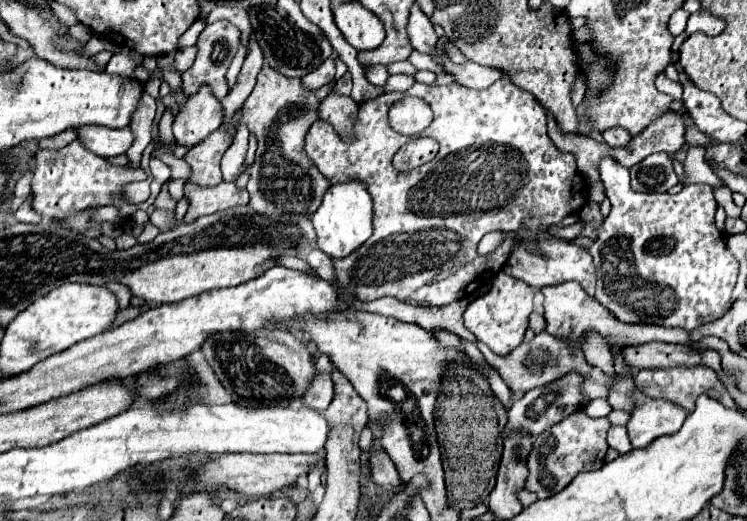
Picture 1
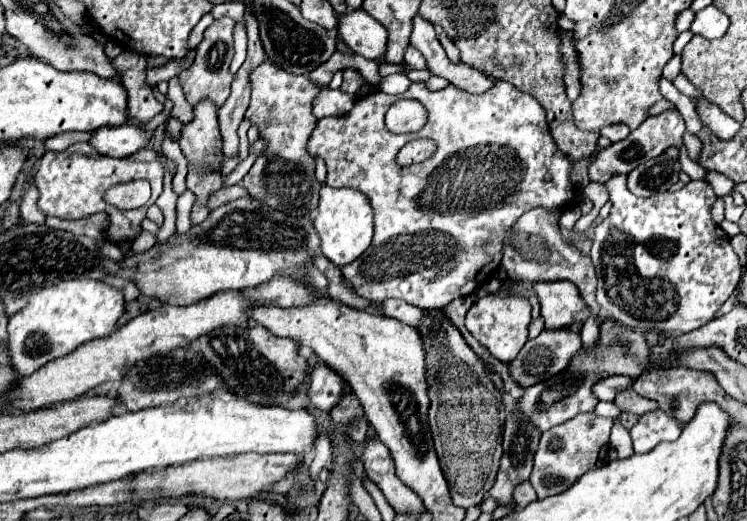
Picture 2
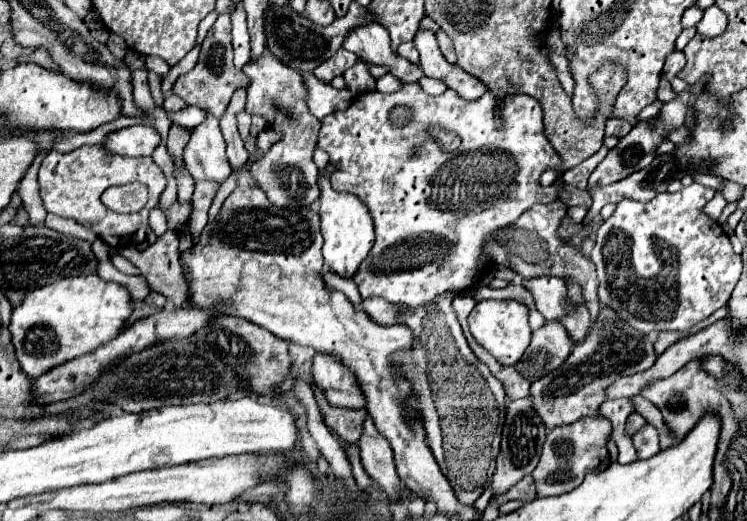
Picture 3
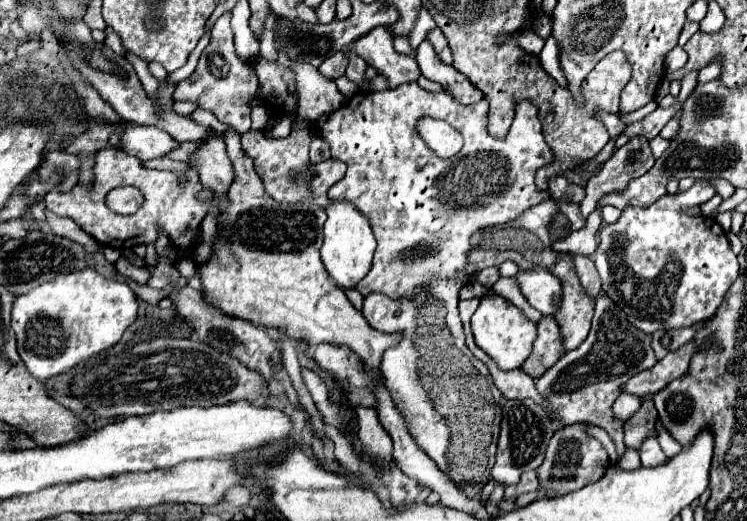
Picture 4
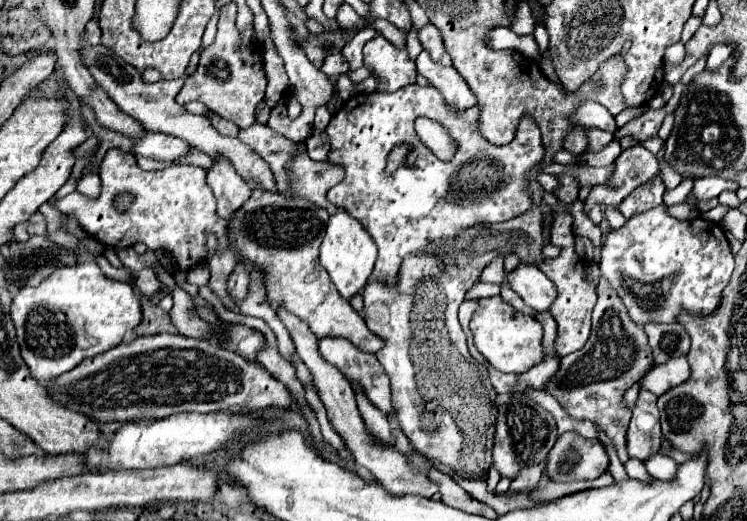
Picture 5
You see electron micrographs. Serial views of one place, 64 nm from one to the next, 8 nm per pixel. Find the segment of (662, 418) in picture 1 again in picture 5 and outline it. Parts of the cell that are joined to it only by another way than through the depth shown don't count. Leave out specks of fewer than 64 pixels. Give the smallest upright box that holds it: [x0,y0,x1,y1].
[646,454,678,482]

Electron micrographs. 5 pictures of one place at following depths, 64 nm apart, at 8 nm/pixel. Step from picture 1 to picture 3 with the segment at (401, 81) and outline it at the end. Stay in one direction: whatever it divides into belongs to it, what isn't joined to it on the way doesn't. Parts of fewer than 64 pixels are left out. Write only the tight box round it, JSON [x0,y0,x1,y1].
[376,74,402,92]

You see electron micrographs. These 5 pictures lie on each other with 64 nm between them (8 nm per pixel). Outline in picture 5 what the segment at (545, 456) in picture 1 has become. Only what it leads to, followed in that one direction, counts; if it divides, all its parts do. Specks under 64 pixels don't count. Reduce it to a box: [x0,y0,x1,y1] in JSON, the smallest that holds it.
[546,432,608,482]

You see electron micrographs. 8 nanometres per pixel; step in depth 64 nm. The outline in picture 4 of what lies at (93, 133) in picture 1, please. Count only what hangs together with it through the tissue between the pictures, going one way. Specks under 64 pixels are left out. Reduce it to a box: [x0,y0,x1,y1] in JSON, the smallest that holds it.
[120,124,180,160]

